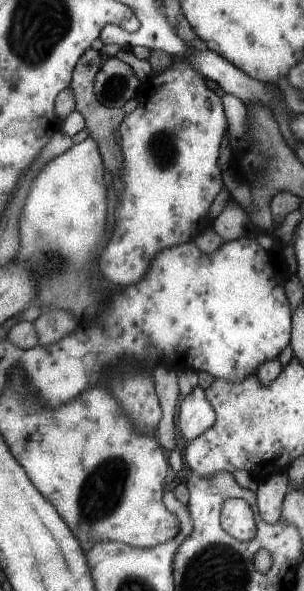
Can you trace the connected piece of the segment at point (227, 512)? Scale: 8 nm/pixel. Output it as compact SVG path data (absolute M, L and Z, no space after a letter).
M234 499L223 501L221 521L223 529L239 541L249 541L257 533L253 515Z

